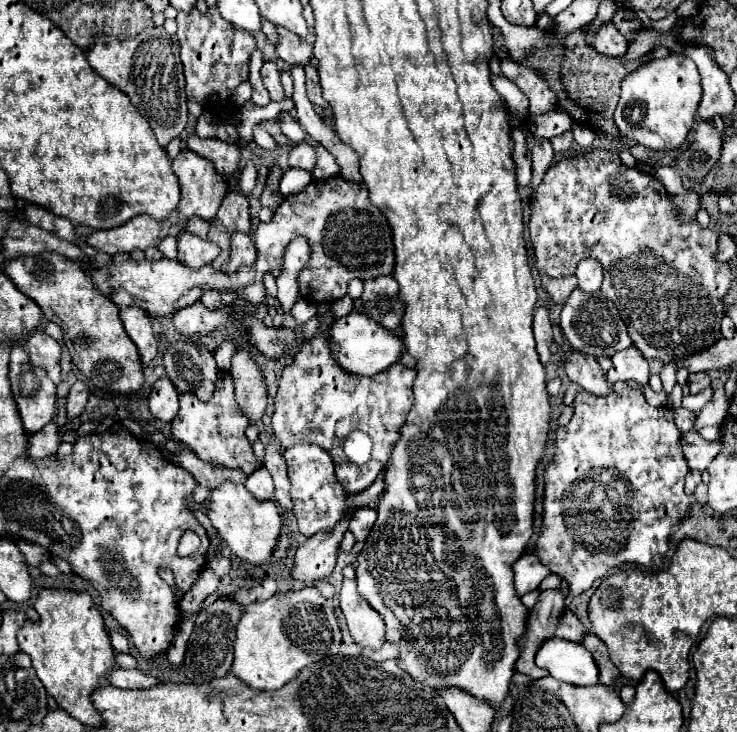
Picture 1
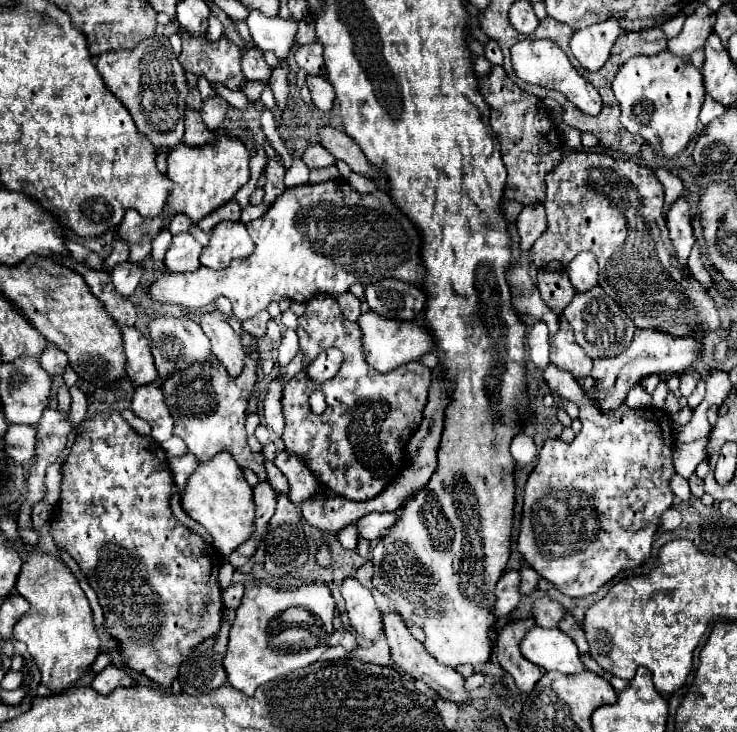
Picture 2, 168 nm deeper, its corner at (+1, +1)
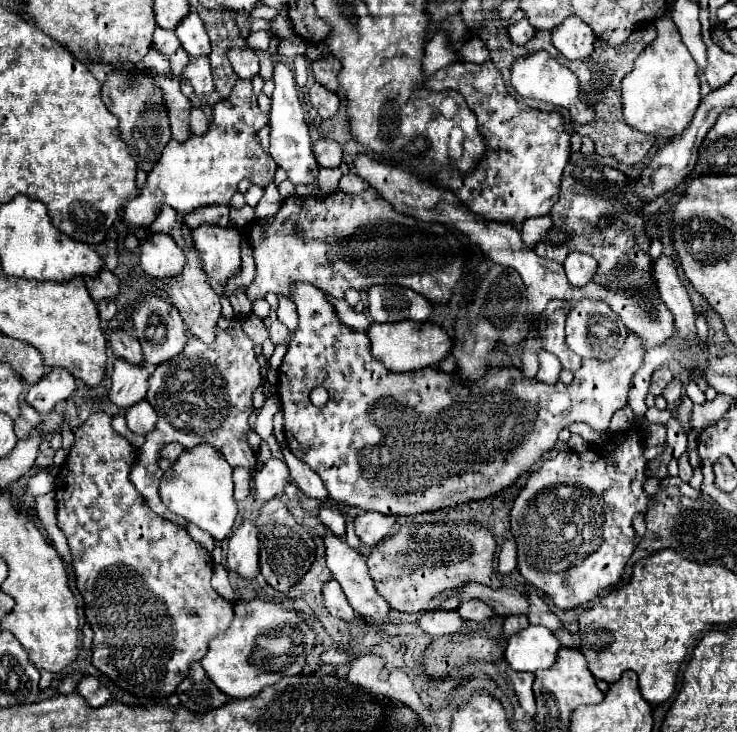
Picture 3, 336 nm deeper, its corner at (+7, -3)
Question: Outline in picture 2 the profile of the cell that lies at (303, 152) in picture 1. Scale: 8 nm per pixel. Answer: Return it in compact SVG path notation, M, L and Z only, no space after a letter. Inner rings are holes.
M313 143L309 145L305 151L303 151L303 159L307 163L309 169L319 169L319 167L331 167L337 163L337 159L319 143Z

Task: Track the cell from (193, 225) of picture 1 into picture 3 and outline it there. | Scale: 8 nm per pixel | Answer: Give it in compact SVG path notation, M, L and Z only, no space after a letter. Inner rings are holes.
M163 207L159 217L149 227L153 233L167 233L173 239L177 239L179 247L191 247L193 241L193 229L185 225L185 221L179 219L177 211L173 207Z

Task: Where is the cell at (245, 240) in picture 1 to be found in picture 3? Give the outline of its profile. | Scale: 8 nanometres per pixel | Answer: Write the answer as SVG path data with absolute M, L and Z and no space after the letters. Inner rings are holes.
M201 225L193 231L195 249L203 261L203 273L215 293L219 293L222 315L233 320L234 310L223 296L225 281L241 269L241 229L237 225Z

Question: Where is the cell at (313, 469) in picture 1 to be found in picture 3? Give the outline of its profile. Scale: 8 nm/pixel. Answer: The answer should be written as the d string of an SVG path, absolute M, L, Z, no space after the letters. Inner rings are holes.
M271 457L261 469L255 471L253 481L255 481L257 497L261 501L269 501L269 499L281 495L291 479L289 479L287 465L281 459Z

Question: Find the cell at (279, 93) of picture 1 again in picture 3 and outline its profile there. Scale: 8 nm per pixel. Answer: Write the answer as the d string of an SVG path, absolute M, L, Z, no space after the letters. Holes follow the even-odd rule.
M231 49L227 57L239 79L253 79L259 73L259 61L253 49Z

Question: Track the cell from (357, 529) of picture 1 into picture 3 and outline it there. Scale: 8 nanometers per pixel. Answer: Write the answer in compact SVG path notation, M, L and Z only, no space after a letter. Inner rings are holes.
M361 513L355 517L355 533L365 545L377 545L395 527L395 515L381 513Z

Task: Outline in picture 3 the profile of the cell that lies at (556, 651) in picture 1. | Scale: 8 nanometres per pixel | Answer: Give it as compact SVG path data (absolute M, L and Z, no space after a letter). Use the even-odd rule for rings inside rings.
M529 625L509 639L505 659L515 671L535 673L539 669L553 667L559 649L561 643L553 631L543 625Z

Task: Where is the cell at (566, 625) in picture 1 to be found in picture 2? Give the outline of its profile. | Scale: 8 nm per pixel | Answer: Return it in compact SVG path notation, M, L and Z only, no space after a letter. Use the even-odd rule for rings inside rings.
M543 595L533 601L531 613L533 613L533 619L539 627L557 627L559 619L563 619L563 615L565 615L565 609L561 603Z

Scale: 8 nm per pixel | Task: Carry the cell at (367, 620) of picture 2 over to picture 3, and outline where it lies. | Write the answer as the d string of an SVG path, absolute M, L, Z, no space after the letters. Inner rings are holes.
M335 579L323 585L323 599L325 599L325 607L333 617L339 617L343 621L355 621L355 611L349 605L345 593L341 591L341 585Z

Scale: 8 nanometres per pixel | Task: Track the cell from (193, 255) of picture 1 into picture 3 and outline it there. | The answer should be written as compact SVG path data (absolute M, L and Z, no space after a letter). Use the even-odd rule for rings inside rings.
M153 233L139 249L143 271L155 279L171 279L179 275L187 263L185 251L169 235Z

